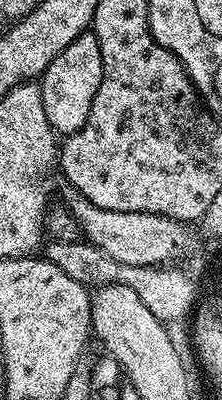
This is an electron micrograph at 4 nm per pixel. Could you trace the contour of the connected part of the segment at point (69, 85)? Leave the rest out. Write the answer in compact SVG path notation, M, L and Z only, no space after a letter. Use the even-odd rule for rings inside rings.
M91 31L79 35L75 43L70 43L64 51L55 55L39 78L43 111L50 127L61 135L78 133L83 123L87 123L91 103L95 103L95 91L99 91L99 83L104 77L99 39Z

